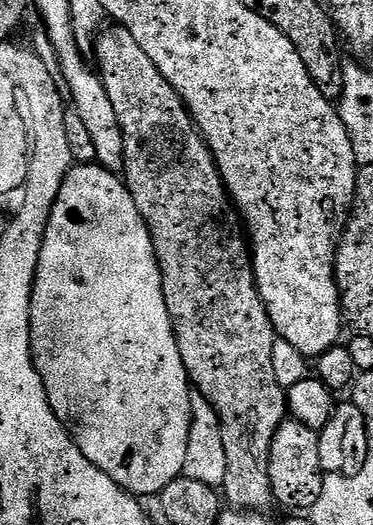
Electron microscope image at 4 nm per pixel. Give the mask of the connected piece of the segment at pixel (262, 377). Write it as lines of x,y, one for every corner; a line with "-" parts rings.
118,25
108,26
102,32
103,37
97,47
98,70
101,72
101,78
105,89
109,93
109,101
113,101
113,113
117,113
117,121
123,130
123,138
126,139
125,145
125,182
131,190
133,201
141,213
141,217
146,221
147,228
151,231
151,237
155,241
155,252
159,258
159,268
163,274
163,288
165,297
169,305
171,320
175,326
175,336
179,338
179,346
183,348
183,357
187,361
187,373
191,376
194,386
209,399
214,405
214,412
217,414
217,422
225,432
226,438
230,440
229,451
231,454
231,477
230,482
235,483
235,487
240,491
239,499
244,508
247,509
267,509
273,496
271,486
271,443
275,440
275,434
279,432
279,427
288,418
289,415
289,395
282,384
279,383
277,373
273,365
273,353
277,342
277,332
270,312
263,304
263,299
259,295
259,287
255,283
255,273
251,265
251,256
248,248
245,246
245,231
241,226
241,219
238,214
229,211
229,196
227,186
223,184
223,179
219,175
219,166
215,163
215,158
211,156
211,150
207,148
207,143
199,133
199,128
195,125
195,120
187,111
187,106
183,104
183,98
165,81
161,69
149,61
149,53
137,45
137,37
129,33
129,29

